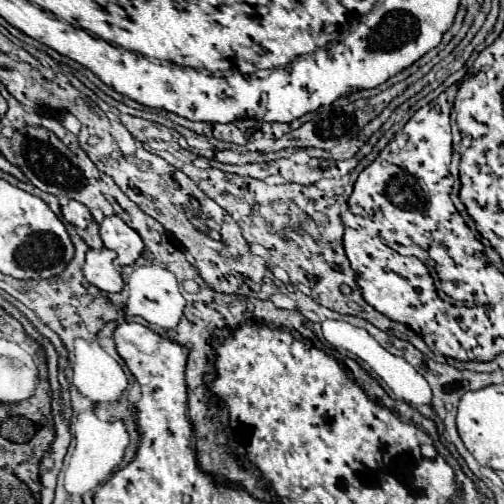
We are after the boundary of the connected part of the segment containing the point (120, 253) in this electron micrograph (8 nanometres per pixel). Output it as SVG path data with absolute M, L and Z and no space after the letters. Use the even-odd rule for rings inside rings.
M115 215L105 217L105 221L101 223L101 239L107 249L117 253L117 259L115 259L117 267L133 265L145 247L139 233L133 231L121 217L115 217Z

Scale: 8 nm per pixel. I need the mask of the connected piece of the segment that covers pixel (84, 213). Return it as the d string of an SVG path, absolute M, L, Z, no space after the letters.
M69 201L65 207L61 207L61 211L63 211L63 217L65 217L71 225L81 227L81 229L89 227L89 223L93 221L89 209L87 209L83 203L79 203L79 201Z

